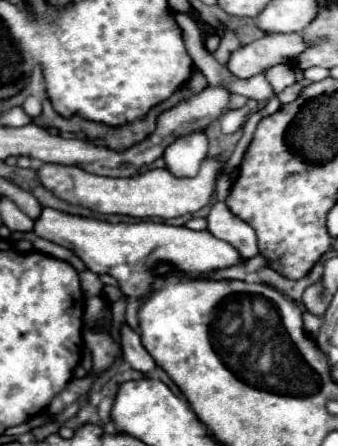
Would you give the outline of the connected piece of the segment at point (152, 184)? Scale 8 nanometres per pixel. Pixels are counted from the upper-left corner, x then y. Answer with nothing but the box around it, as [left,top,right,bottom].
[39,156,225,218]

